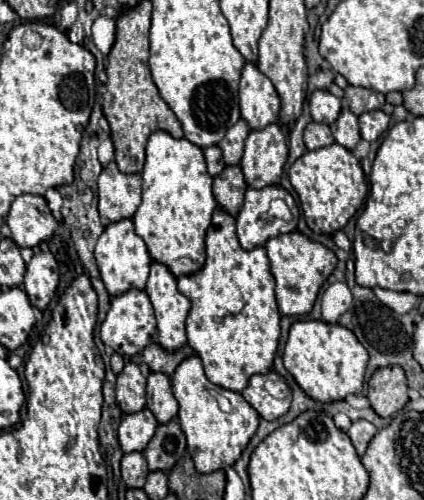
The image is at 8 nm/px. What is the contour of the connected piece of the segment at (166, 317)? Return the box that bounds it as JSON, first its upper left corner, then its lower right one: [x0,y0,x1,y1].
[145,262,191,352]

